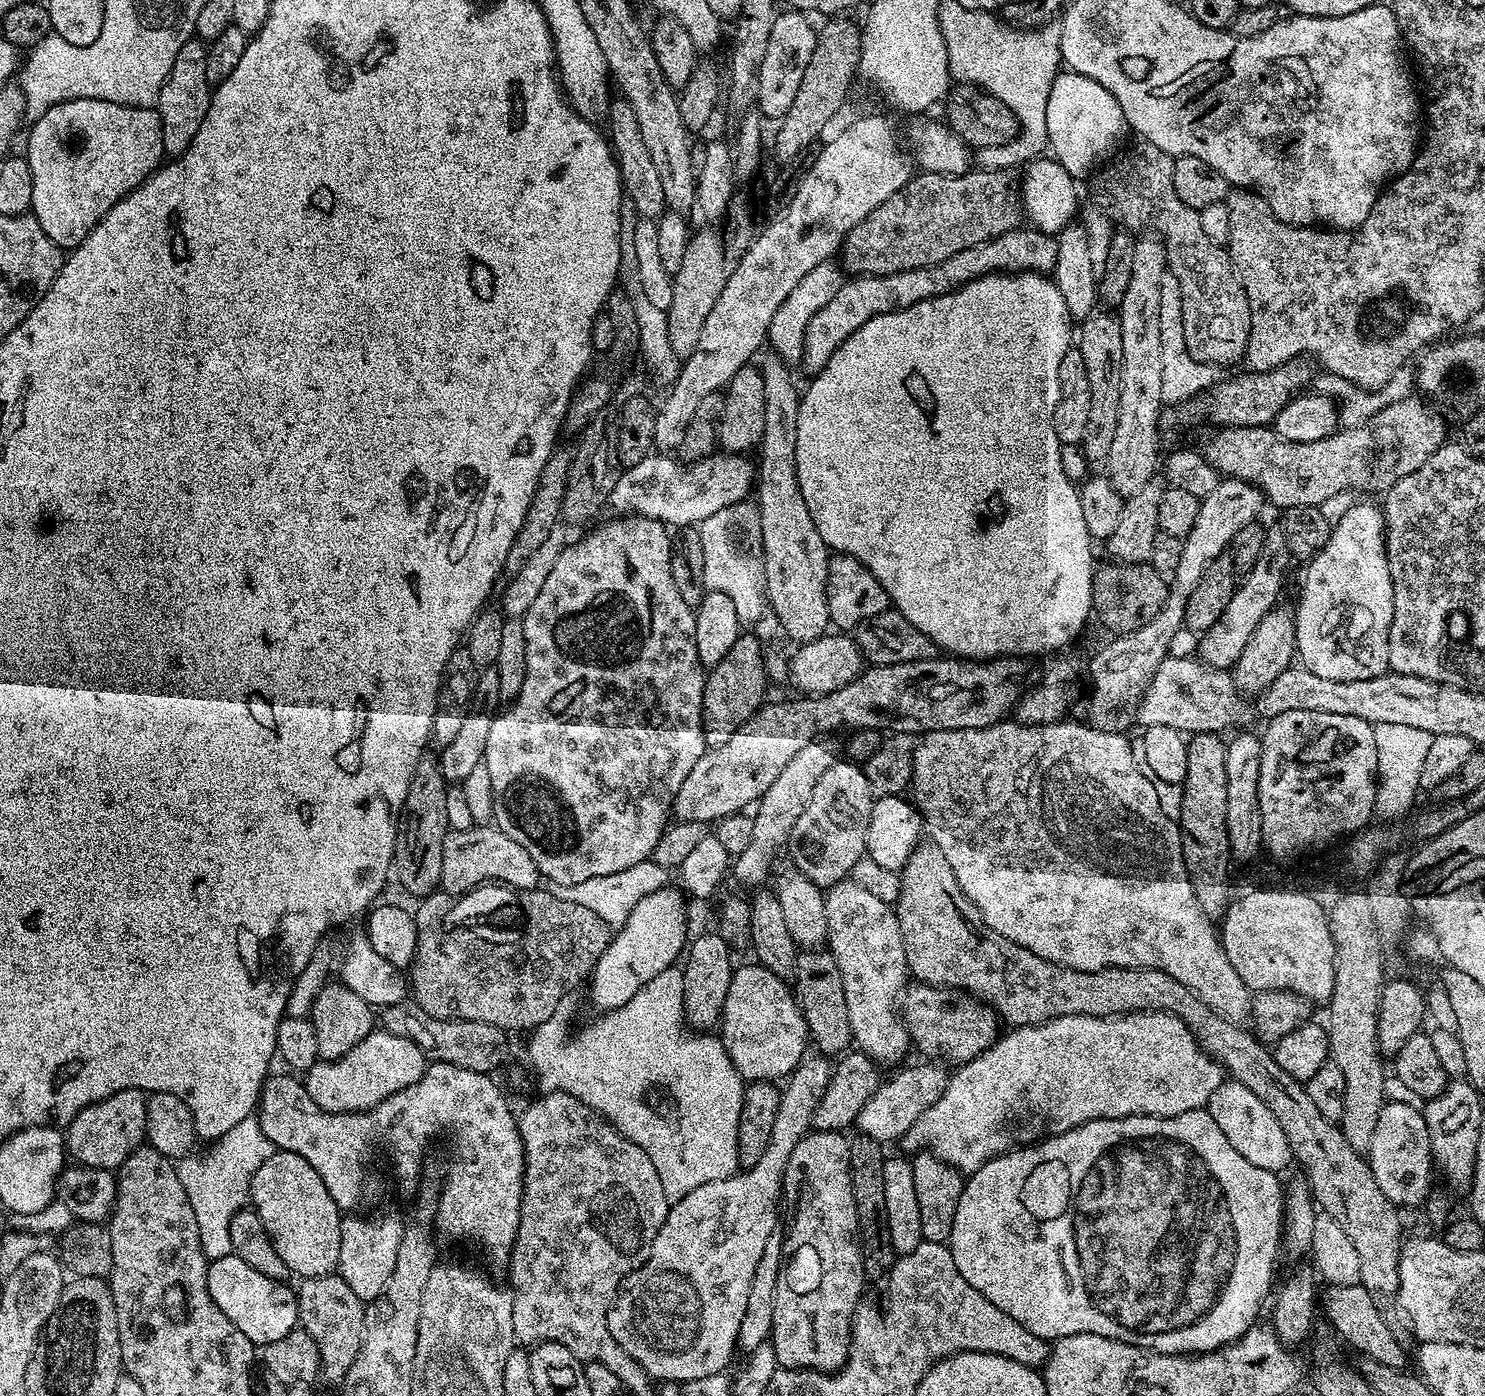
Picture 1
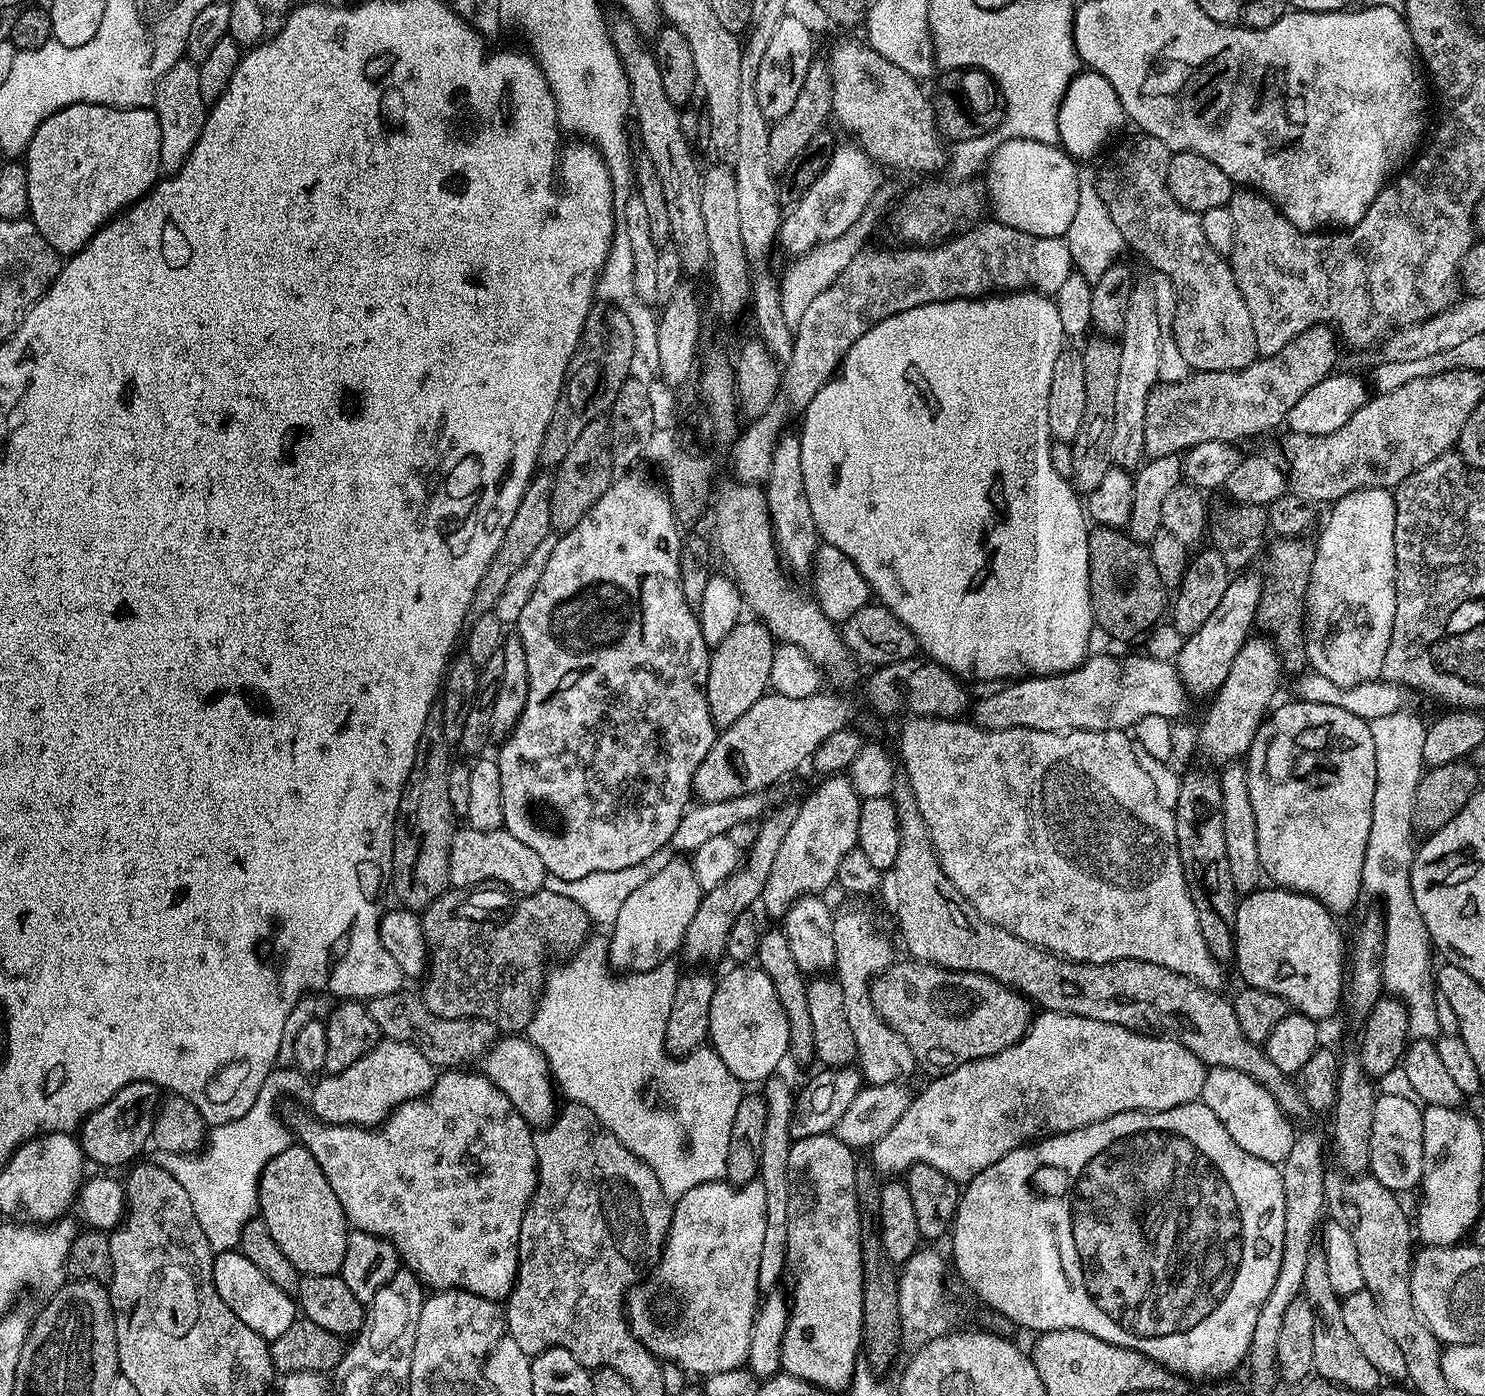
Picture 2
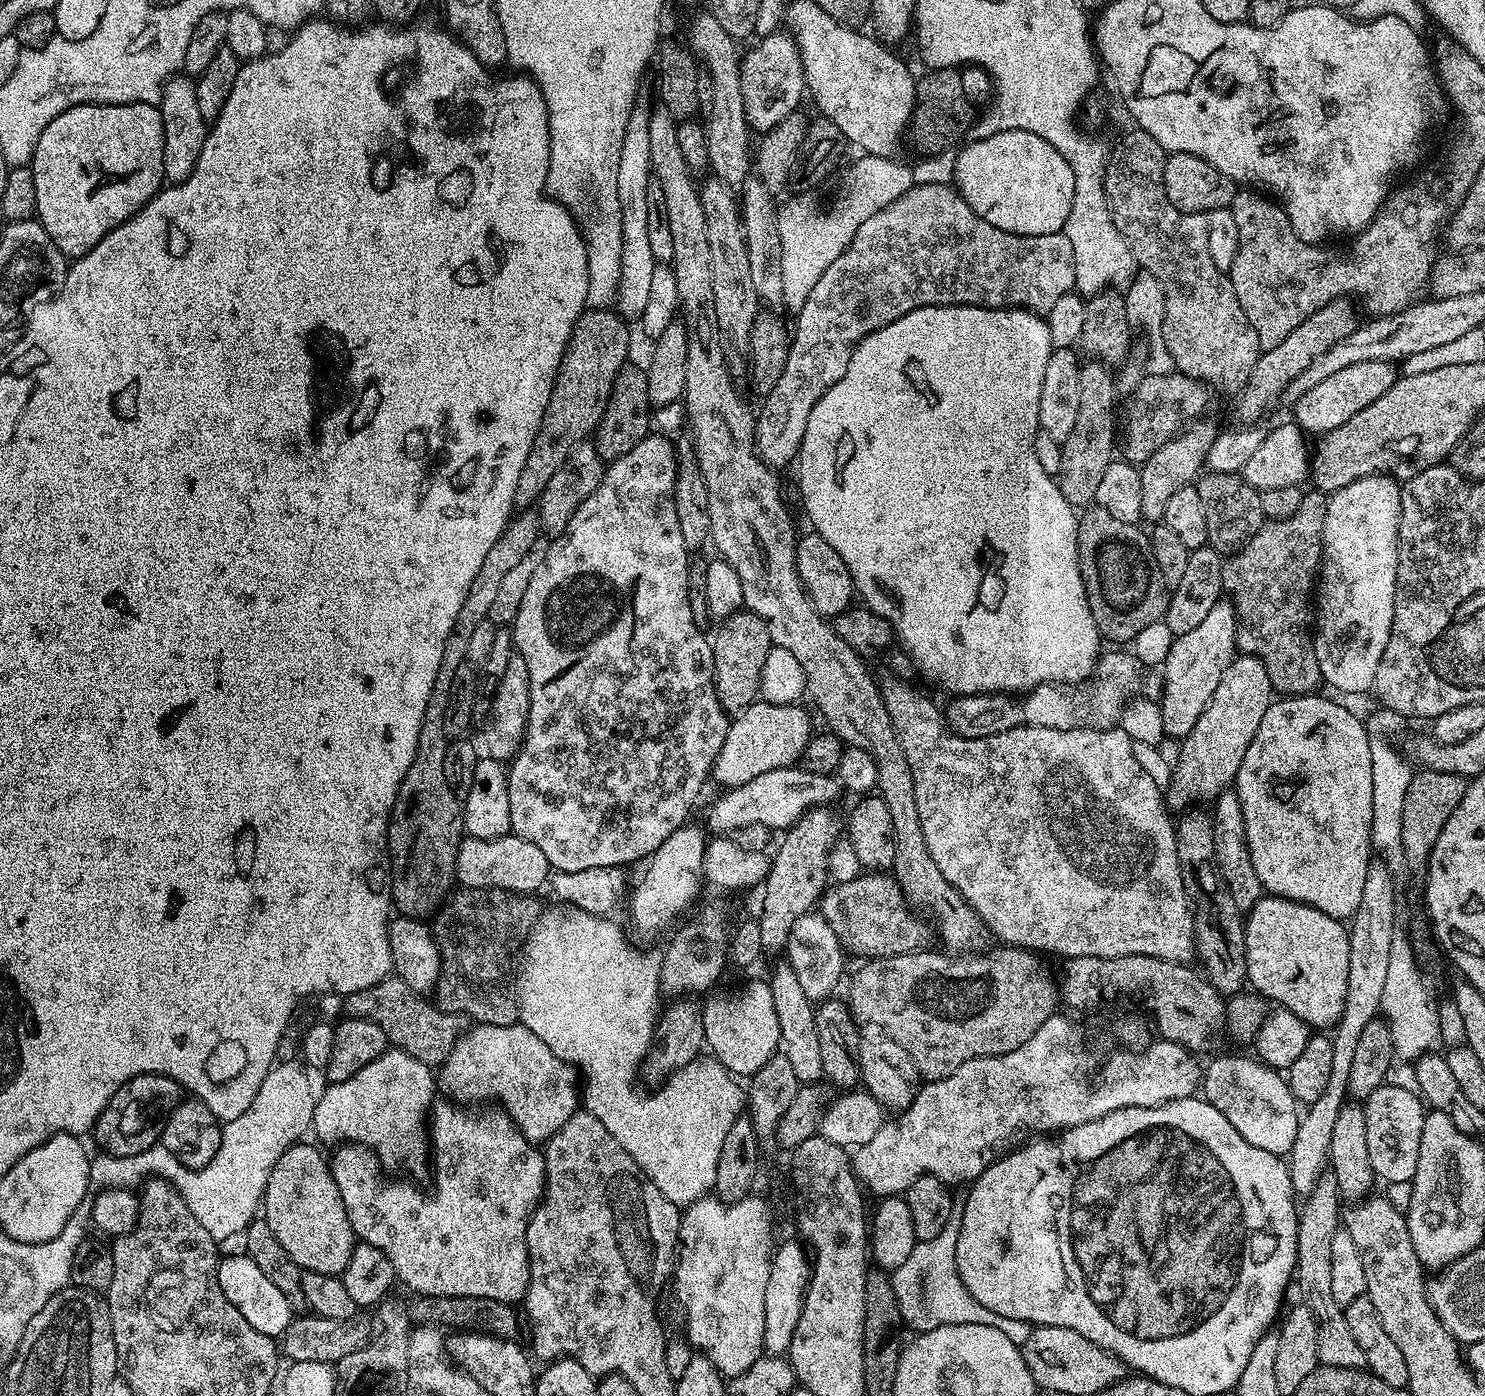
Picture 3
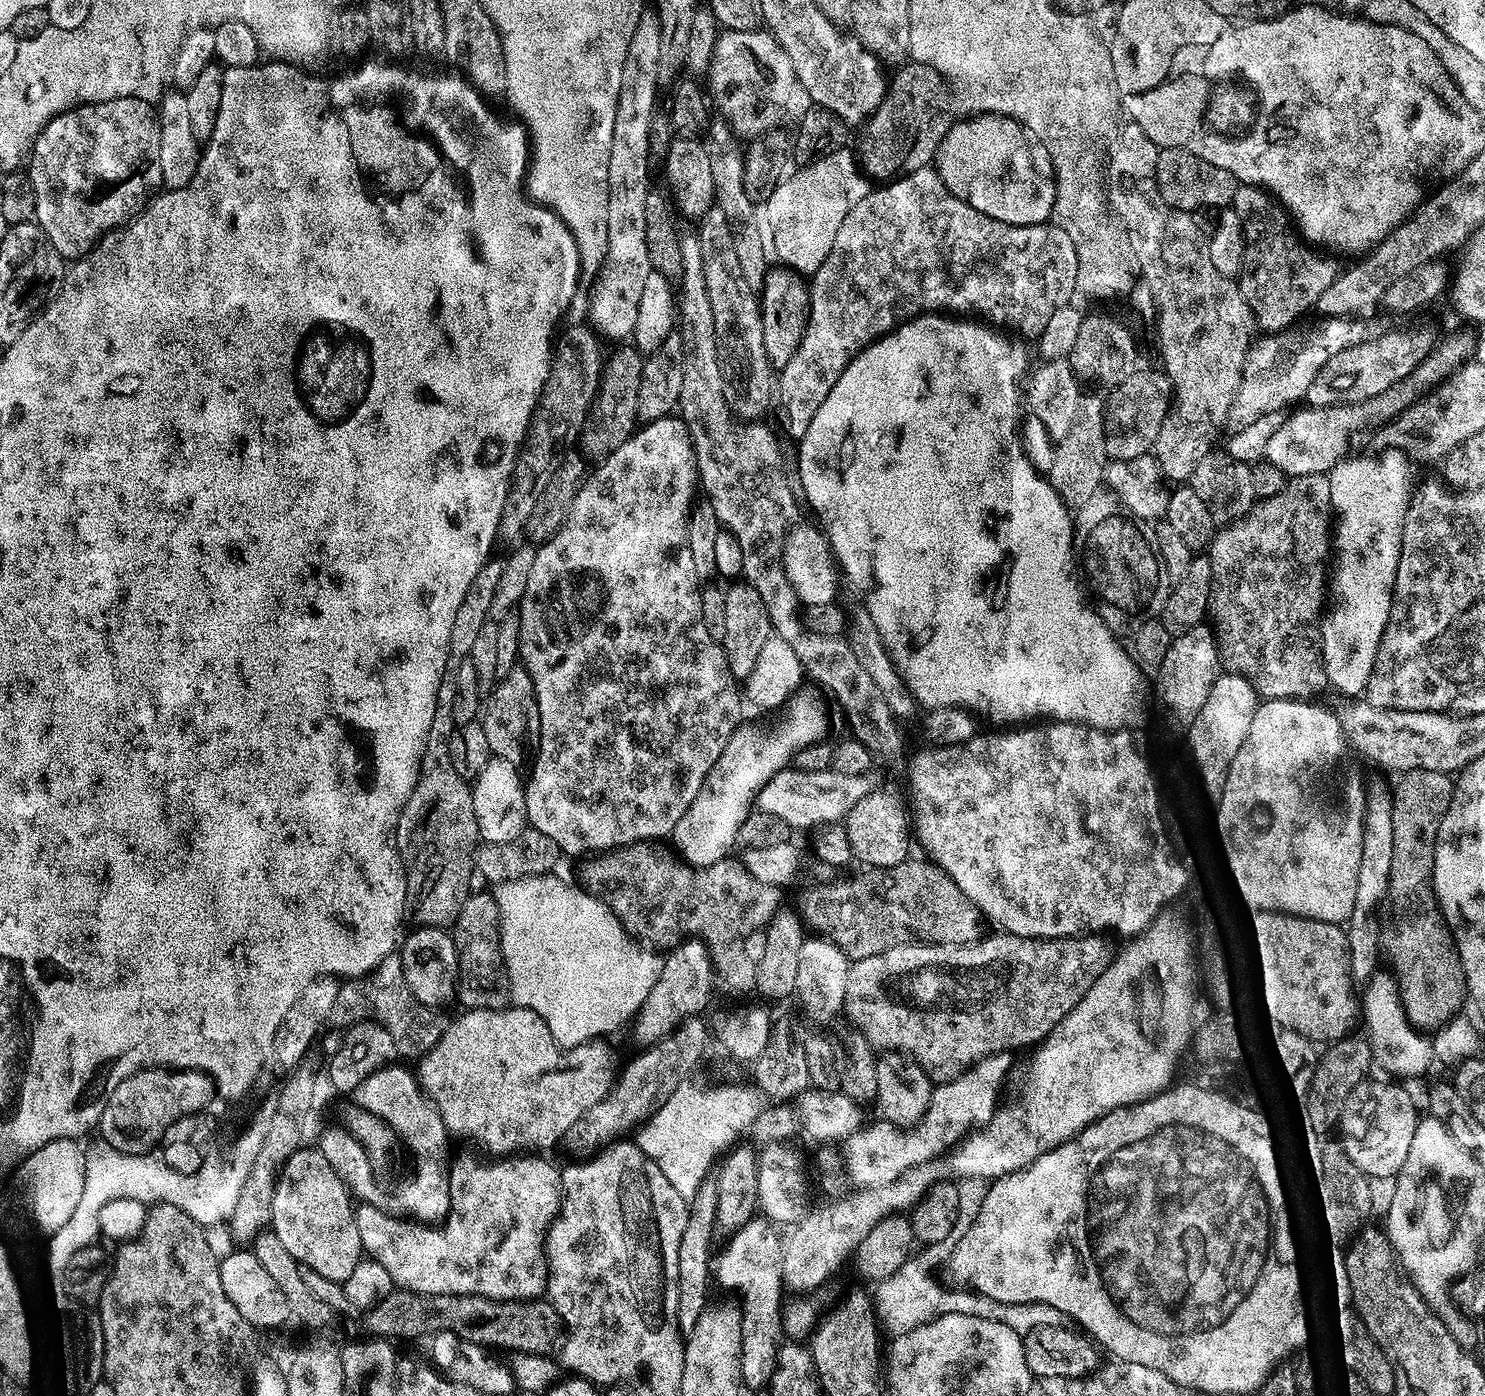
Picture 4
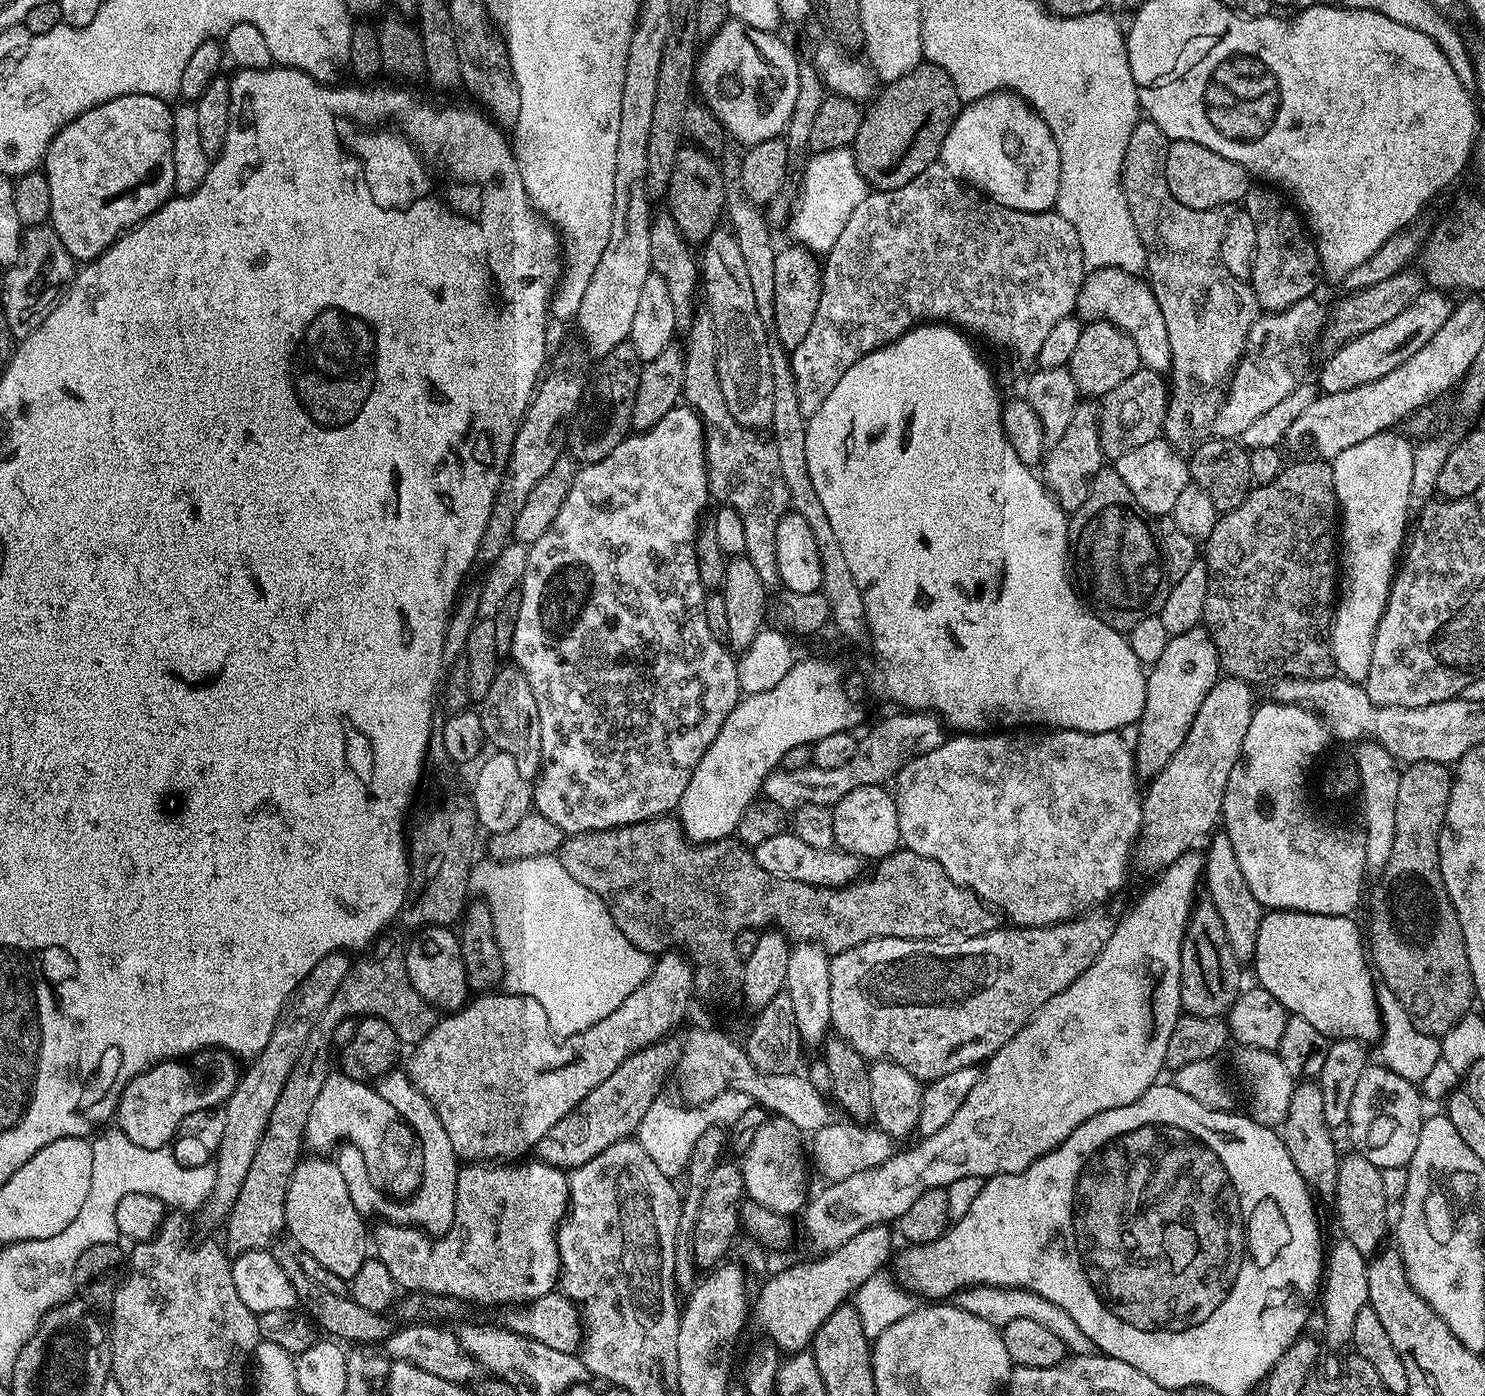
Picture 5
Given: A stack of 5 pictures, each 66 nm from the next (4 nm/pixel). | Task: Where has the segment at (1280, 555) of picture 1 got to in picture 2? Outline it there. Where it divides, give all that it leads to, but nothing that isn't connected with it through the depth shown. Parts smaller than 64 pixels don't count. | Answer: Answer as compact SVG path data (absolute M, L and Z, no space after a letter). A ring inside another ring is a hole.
M1248 570L1235 578L1229 579L1226 594L1222 594L1222 602L1218 602L1214 614L1206 618L1206 623L1192 636L1185 639L1181 652L1174 659L1176 669L1185 688L1193 697L1208 696L1220 691L1222 682L1230 674L1230 665L1238 658L1238 650L1247 644L1250 633L1256 623L1256 611L1260 605L1260 595L1264 593L1264 577L1259 571Z

